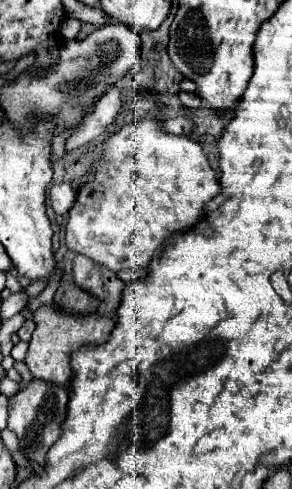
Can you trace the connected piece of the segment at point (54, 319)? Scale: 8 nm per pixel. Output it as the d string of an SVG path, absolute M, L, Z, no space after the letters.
M40 306L34 312L34 322L36 322L36 330L32 334L28 356L24 362L36 380L52 382L62 388L66 388L72 380L72 368L70 368L72 352L84 346L102 346L104 342L108 342L110 332L114 328L114 322L110 318L100 318L96 314L68 316L52 306Z

